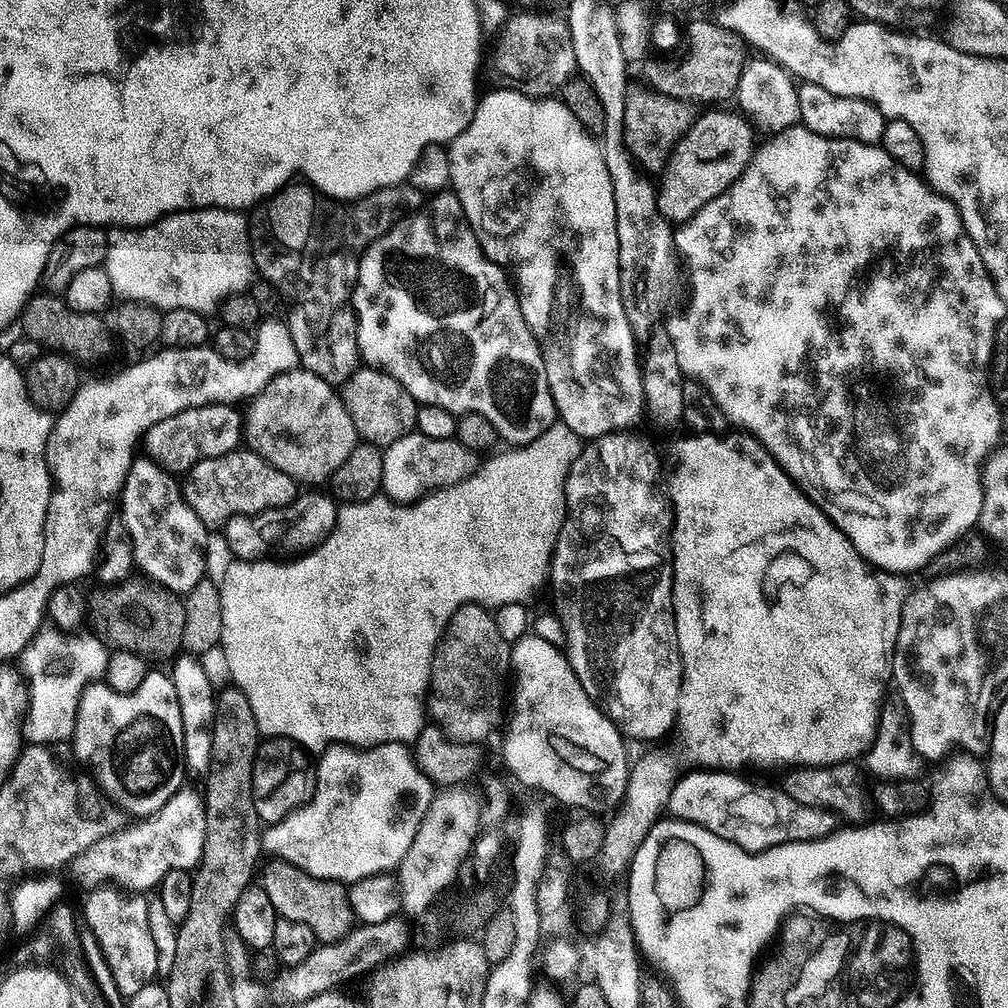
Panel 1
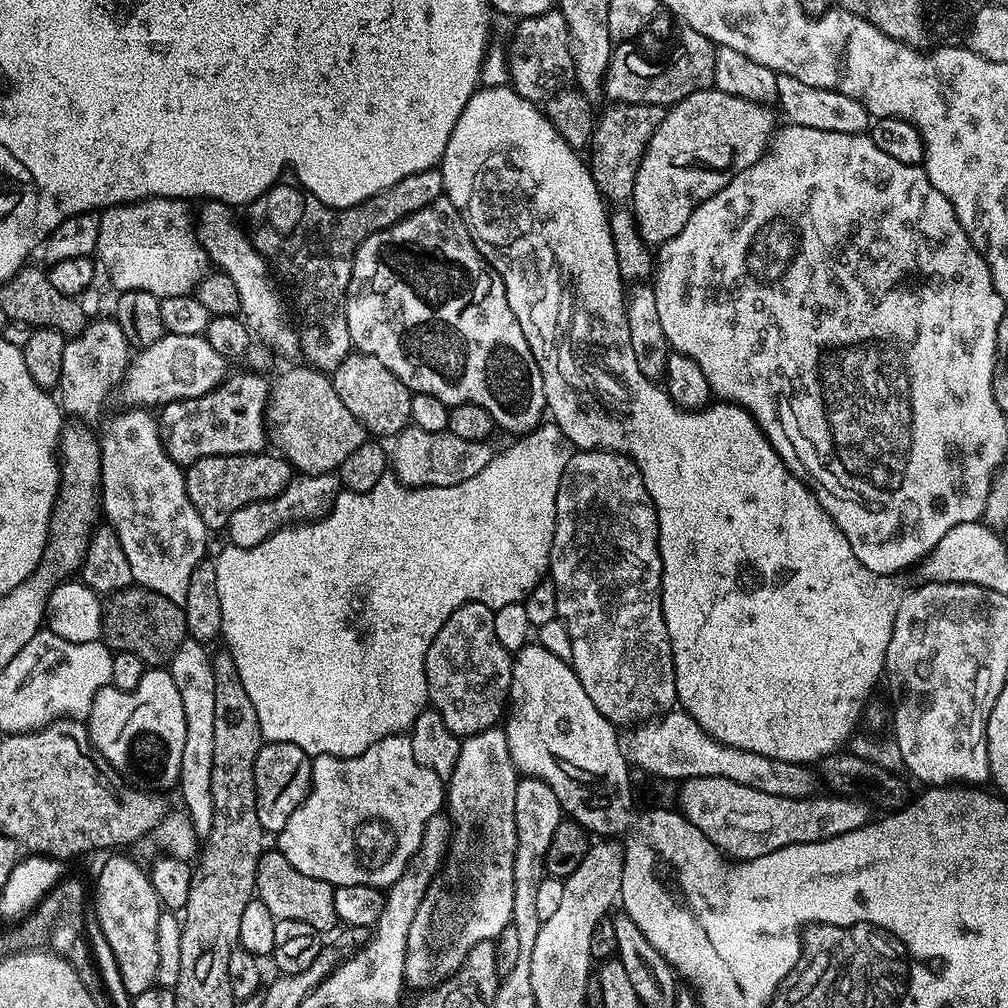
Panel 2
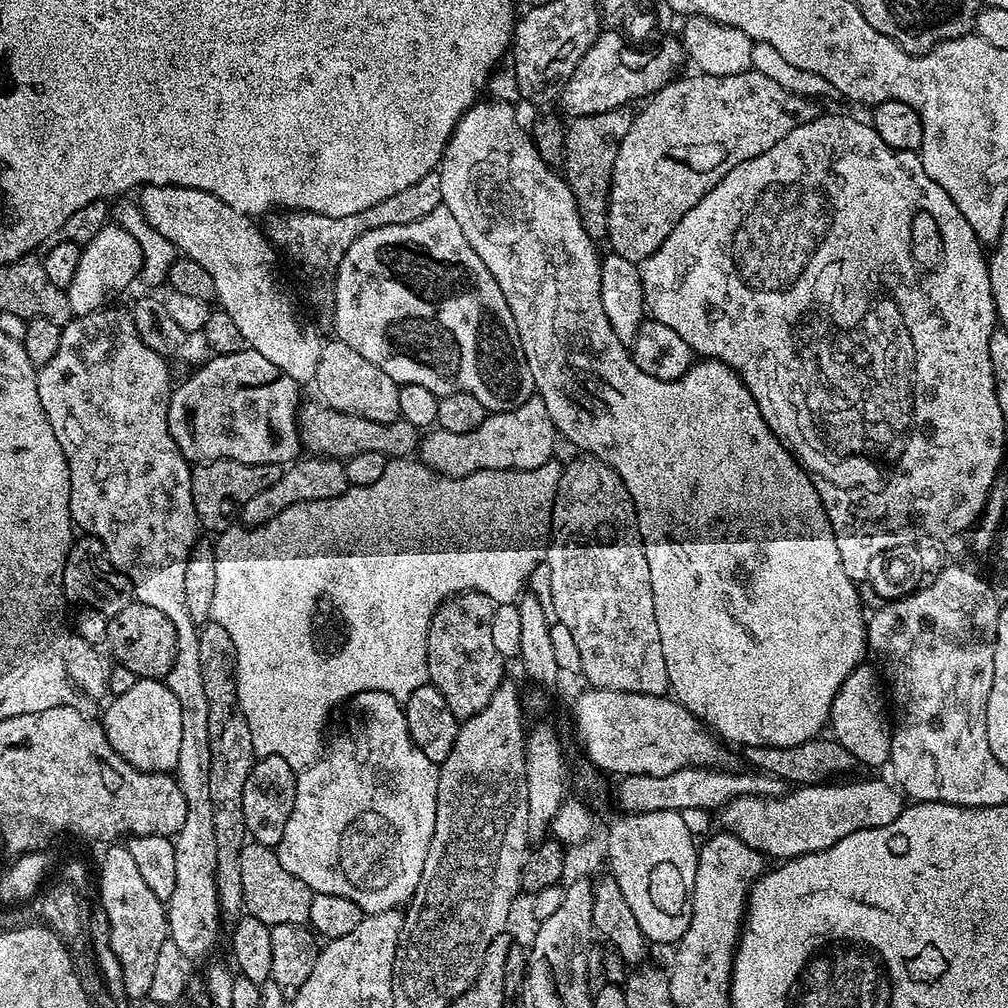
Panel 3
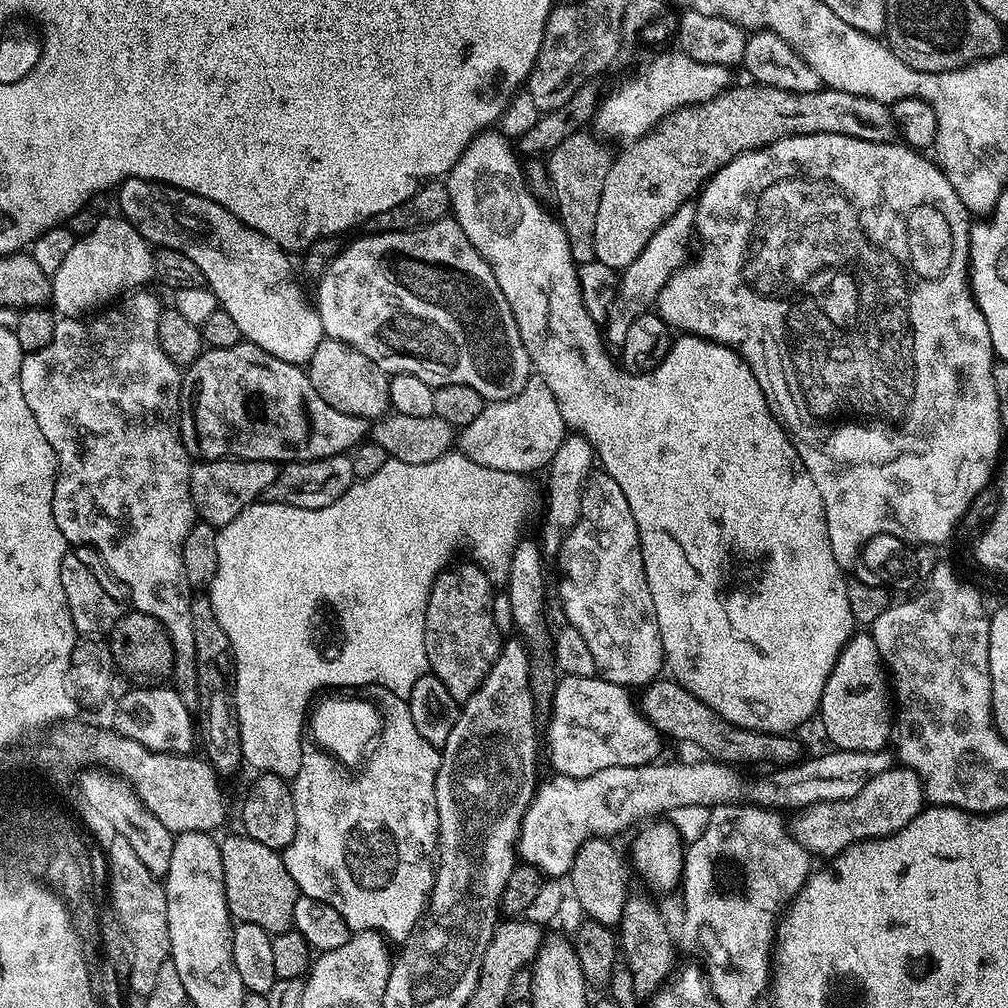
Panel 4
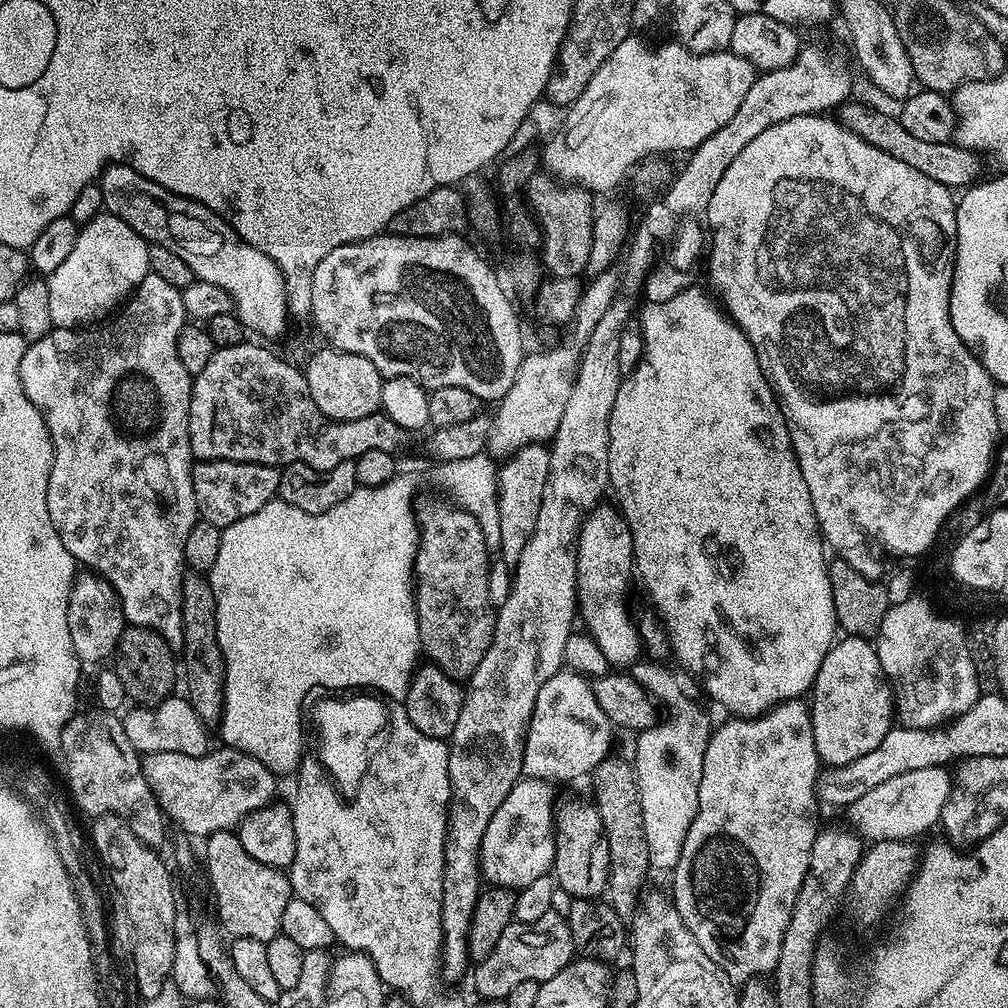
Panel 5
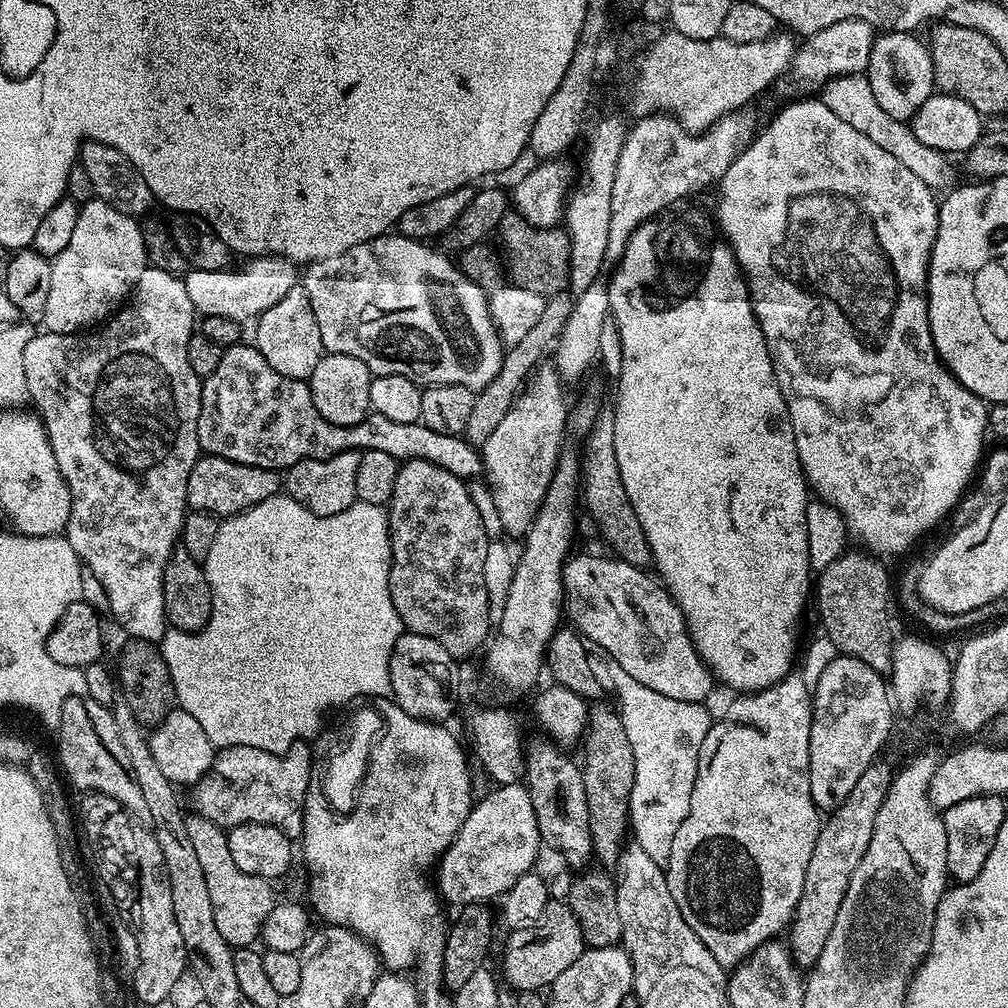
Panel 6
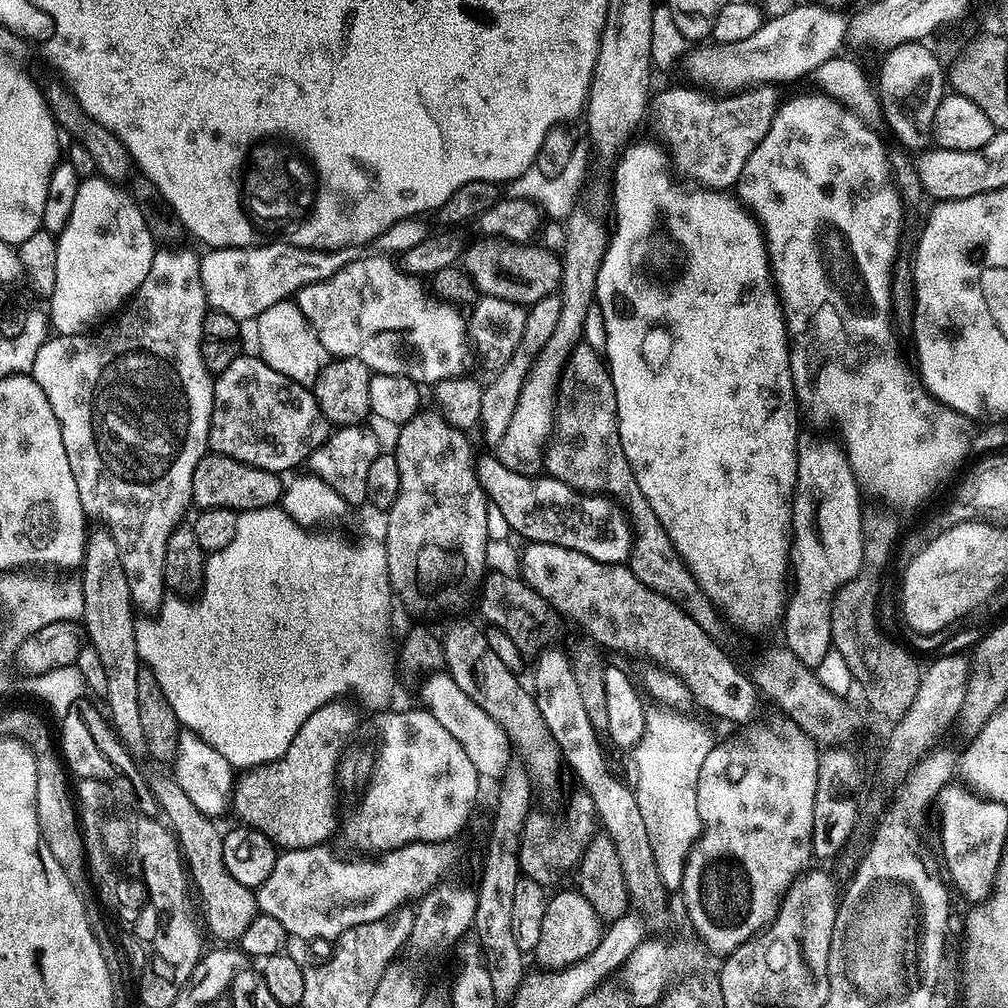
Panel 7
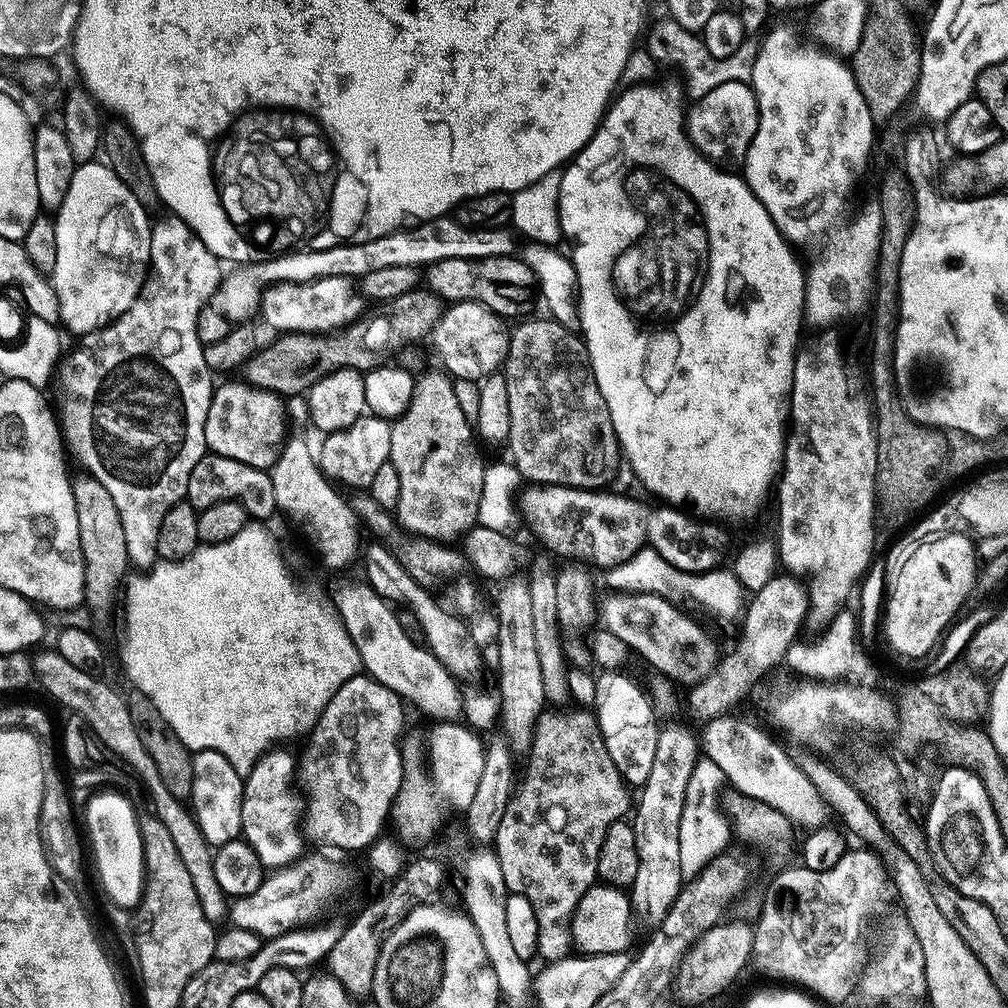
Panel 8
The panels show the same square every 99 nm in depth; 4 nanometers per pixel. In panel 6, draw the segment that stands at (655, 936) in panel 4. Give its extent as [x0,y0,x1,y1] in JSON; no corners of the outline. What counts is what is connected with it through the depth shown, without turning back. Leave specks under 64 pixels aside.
[581,700,635,868]

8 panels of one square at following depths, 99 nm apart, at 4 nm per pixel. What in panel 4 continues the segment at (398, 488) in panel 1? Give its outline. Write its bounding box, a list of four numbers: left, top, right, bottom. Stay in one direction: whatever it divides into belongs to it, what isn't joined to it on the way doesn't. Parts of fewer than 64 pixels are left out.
[458,378,566,474]

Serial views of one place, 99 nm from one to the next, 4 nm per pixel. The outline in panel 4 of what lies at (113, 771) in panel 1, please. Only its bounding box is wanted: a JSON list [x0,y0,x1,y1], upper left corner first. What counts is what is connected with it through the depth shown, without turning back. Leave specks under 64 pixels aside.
[115,686,198,752]

